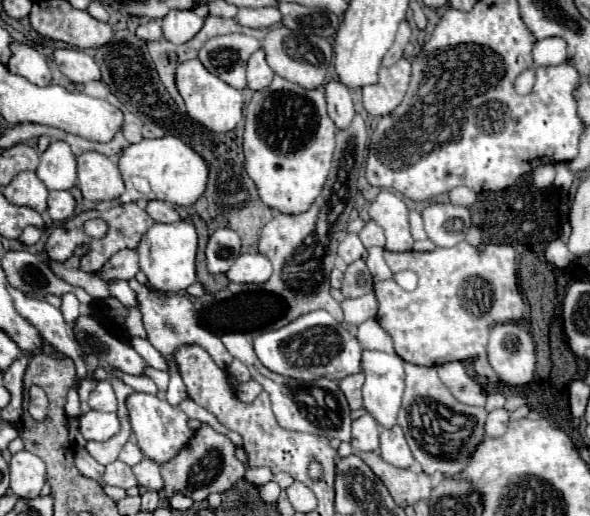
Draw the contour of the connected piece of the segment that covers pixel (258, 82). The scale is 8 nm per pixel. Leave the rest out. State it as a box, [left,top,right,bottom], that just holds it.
[247,49,275,91]

